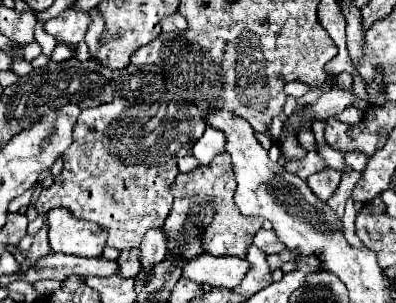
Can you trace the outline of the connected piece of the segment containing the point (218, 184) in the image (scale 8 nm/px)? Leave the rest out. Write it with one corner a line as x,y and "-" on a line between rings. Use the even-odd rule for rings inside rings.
221,153
213,159
211,165
207,167
197,167
189,173
177,175
175,183
171,185
171,191
175,195
173,207
169,217
165,219
163,225
163,233
167,235
167,241
179,237
179,233
189,225
193,225
189,221
189,211
193,211
197,205
205,205
209,203
213,207
213,221
201,229
201,247
205,253
211,255
235,255
245,259
247,257
247,249
251,245
253,235
263,227
263,219
255,219
255,217
245,217
241,215
241,211
235,207
233,201
233,193
235,193
235,177
233,177
233,165
231,165
231,155

